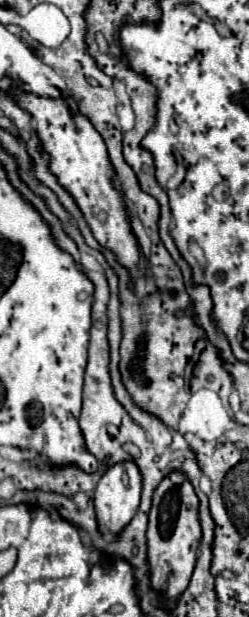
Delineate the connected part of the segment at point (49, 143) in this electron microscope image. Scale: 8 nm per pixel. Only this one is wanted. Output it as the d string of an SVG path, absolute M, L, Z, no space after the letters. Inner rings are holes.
M17 94L17 100L21 108L25 108L33 116L37 124L37 134L43 142L43 148L51 154L51 172L59 178L59 184L71 192L99 244L113 250L123 266L127 264L129 268L129 264L133 264L129 272L131 272L131 280L135 282L139 276L137 272L139 246L137 246L137 238L131 232L123 196L113 186L113 166L109 162L107 148L99 132L89 124L89 120L85 120L85 116L71 114L67 98L51 100L51 98L37 98L35 94ZM99 212L107 212L107 222L101 222L97 218Z

